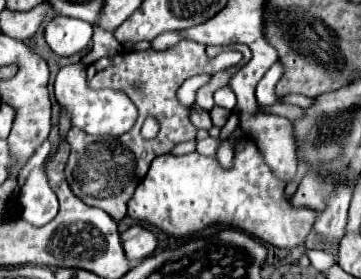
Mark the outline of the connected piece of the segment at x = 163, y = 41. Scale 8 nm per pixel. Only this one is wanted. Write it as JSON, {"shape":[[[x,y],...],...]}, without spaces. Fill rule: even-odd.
{"shape":[[[177,32],[171,34],[159,34],[155,40],[151,40],[151,48],[153,50],[167,50],[171,44],[177,44],[181,40],[181,36]]]}

